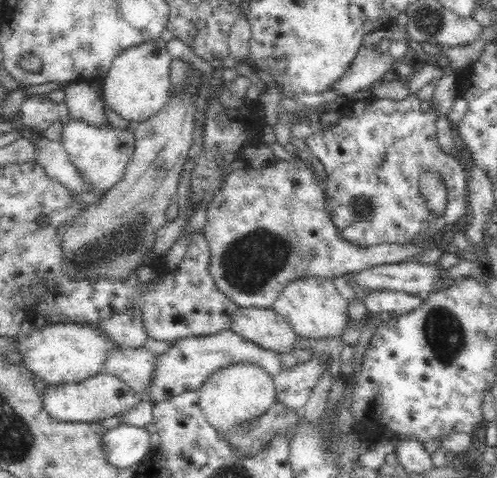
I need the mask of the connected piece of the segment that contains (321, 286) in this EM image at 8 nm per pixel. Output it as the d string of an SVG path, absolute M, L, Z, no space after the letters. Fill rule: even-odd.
M302 278L286 286L271 307L294 331L294 337L306 338L316 342L323 339L343 341L346 328L352 318L348 313L348 302L339 294L332 281L320 281L318 278Z

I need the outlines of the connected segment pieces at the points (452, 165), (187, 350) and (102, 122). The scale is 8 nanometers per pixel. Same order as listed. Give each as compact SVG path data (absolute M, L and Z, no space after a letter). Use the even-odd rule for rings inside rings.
M457 73L444 74L436 80L432 110L418 114L416 95L412 91L407 95L404 100L375 97L364 101L349 100L339 109L340 118L334 125L322 127L305 140L313 156L322 162L326 170L325 195L332 210L331 221L340 236L356 248L372 248L384 243L405 245L414 242L418 236L434 238L446 230L446 226L464 225L469 219L467 164L461 158L451 158L443 153L436 138L436 120L440 116L448 116L454 102L462 98ZM422 166L436 167L448 189L447 206L442 216L432 214L420 196L417 180Z
M220 330L216 334L206 334L206 336L182 338L169 344L170 348L155 358L154 372L151 374L150 384L144 388L145 398L150 402L162 402L168 398L182 394L188 390L198 391L202 382L224 366L238 362L254 362L261 366L274 378L286 372L279 354L273 351L266 351L262 348L244 341L241 337L233 334L232 331Z
M71 82L63 90L73 120L85 122L100 130L112 128L112 123L108 123L106 118L103 99L89 82Z

